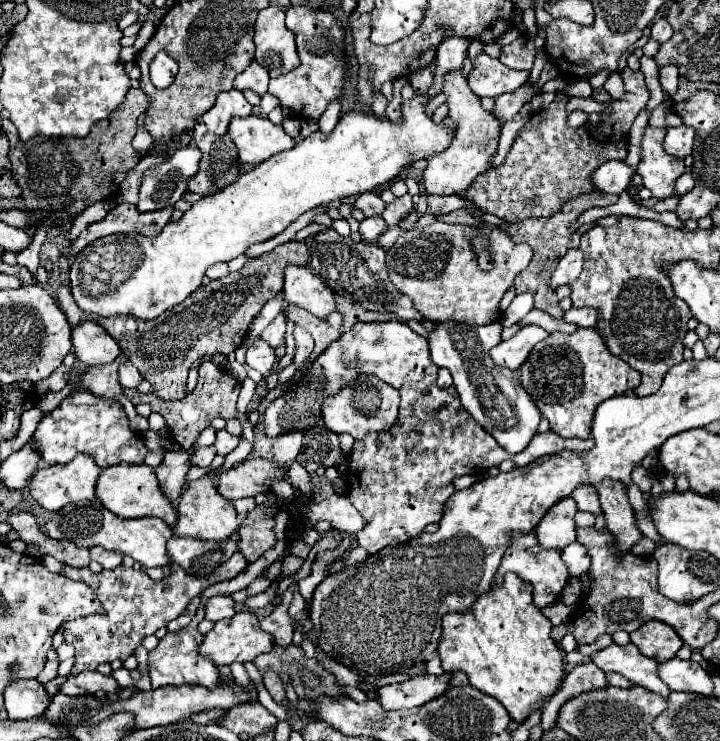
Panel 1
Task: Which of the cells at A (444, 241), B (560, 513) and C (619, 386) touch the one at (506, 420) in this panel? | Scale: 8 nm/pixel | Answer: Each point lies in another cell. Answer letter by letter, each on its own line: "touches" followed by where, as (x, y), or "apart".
A: touches (464, 322)
B: apart
C: touches (529, 395)

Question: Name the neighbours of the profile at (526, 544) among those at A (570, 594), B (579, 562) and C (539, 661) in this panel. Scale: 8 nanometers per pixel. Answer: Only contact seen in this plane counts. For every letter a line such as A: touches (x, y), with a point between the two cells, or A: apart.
A: touches (562, 588)
B: touches (565, 564)
C: touches (521, 580)

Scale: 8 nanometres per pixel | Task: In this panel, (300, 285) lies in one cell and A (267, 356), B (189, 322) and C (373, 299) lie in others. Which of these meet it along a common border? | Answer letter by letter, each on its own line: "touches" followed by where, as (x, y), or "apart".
A: apart
B: touches (288, 266)
C: touches (321, 280)

